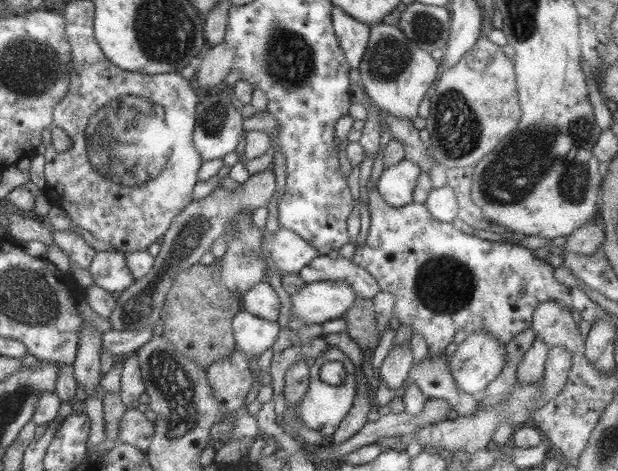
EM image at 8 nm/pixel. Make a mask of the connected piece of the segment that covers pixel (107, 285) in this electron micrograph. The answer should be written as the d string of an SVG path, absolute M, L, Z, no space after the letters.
M118 251L96 252L87 271L98 287L110 293L124 291L135 280L125 263L125 255Z

